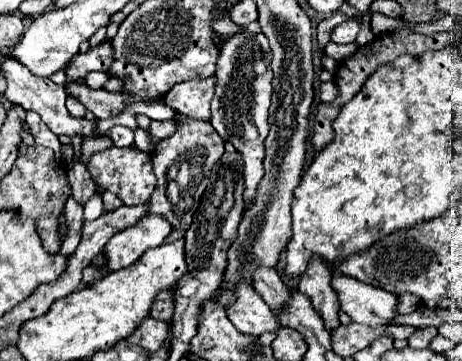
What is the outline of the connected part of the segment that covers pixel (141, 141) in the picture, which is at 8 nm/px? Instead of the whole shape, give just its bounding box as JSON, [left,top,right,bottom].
[135,129,155,153]

